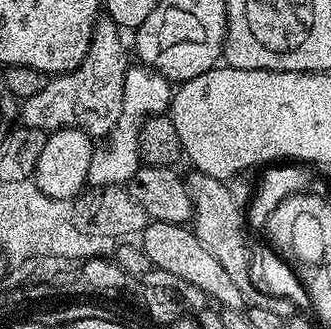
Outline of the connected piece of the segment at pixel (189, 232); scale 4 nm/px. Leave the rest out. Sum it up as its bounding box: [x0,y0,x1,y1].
[140,220,243,311]

